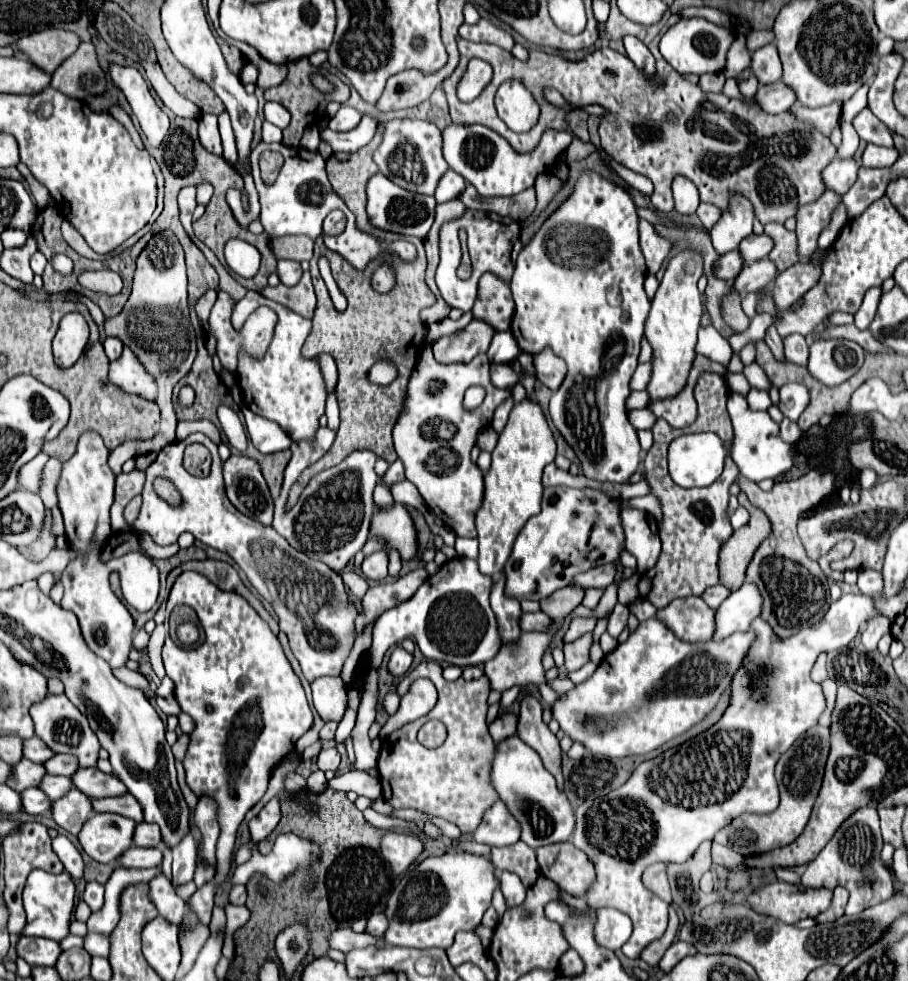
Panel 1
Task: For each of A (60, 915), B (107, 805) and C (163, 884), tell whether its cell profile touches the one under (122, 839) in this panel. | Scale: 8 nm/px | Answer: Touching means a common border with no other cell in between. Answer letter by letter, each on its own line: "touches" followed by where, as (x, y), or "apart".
A: apart
B: touches (116, 814)
C: apart

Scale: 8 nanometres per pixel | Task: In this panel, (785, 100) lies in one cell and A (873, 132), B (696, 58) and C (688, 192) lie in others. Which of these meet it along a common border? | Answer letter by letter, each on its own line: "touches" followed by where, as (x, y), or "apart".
A: apart
B: apart
C: apart

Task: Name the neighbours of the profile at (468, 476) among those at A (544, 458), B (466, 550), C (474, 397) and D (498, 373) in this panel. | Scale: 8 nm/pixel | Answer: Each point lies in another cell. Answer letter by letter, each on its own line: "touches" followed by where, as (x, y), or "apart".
A: touches (480, 507)
B: touches (466, 537)
C: touches (478, 405)
D: touches (492, 382)

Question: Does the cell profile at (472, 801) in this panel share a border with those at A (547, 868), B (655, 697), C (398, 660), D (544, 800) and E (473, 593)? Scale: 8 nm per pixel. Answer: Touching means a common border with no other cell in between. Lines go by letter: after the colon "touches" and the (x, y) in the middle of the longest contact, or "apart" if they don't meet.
A: apart
B: apart
C: touches (404, 673)
D: touches (490, 771)
E: touches (434, 660)

